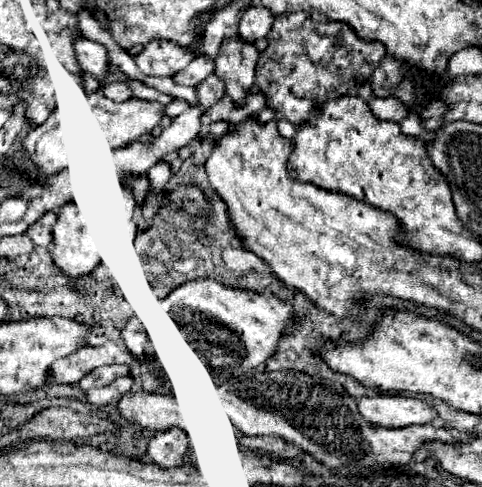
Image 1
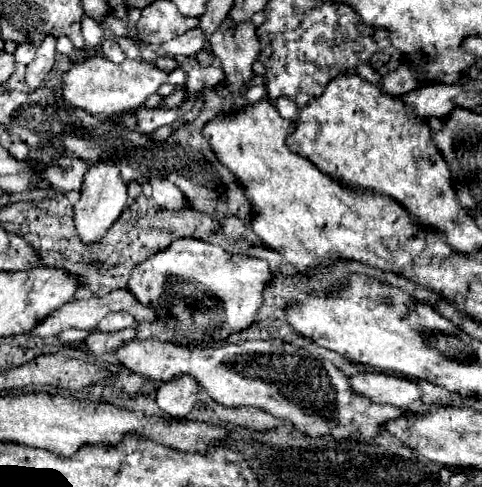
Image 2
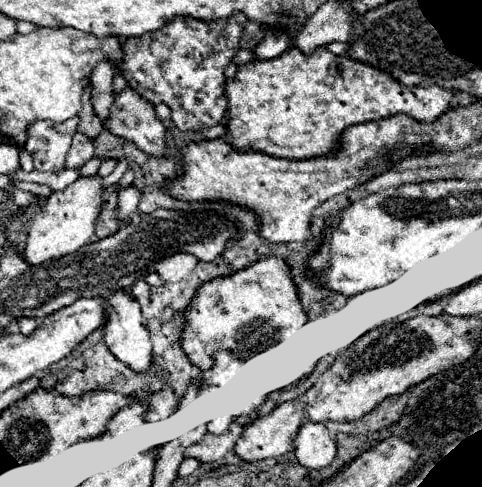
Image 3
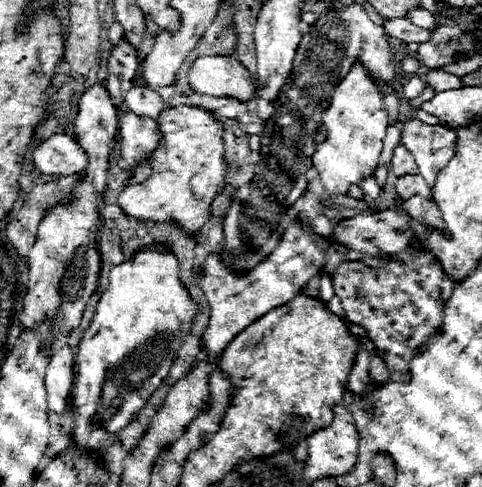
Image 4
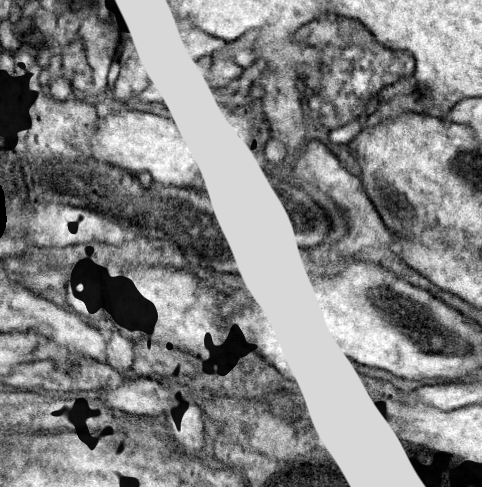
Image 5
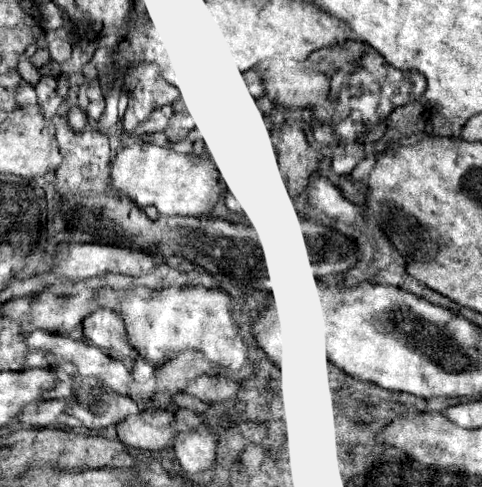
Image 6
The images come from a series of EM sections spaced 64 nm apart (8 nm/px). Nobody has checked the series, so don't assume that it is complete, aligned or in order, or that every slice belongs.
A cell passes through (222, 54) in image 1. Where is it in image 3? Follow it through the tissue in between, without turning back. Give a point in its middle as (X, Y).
(134, 118)

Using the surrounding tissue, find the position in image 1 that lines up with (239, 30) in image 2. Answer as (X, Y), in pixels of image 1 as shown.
(241, 58)

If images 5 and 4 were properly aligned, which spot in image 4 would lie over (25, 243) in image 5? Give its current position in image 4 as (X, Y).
(261, 9)

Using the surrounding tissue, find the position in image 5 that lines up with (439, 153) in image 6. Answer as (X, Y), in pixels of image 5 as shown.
(428, 133)

